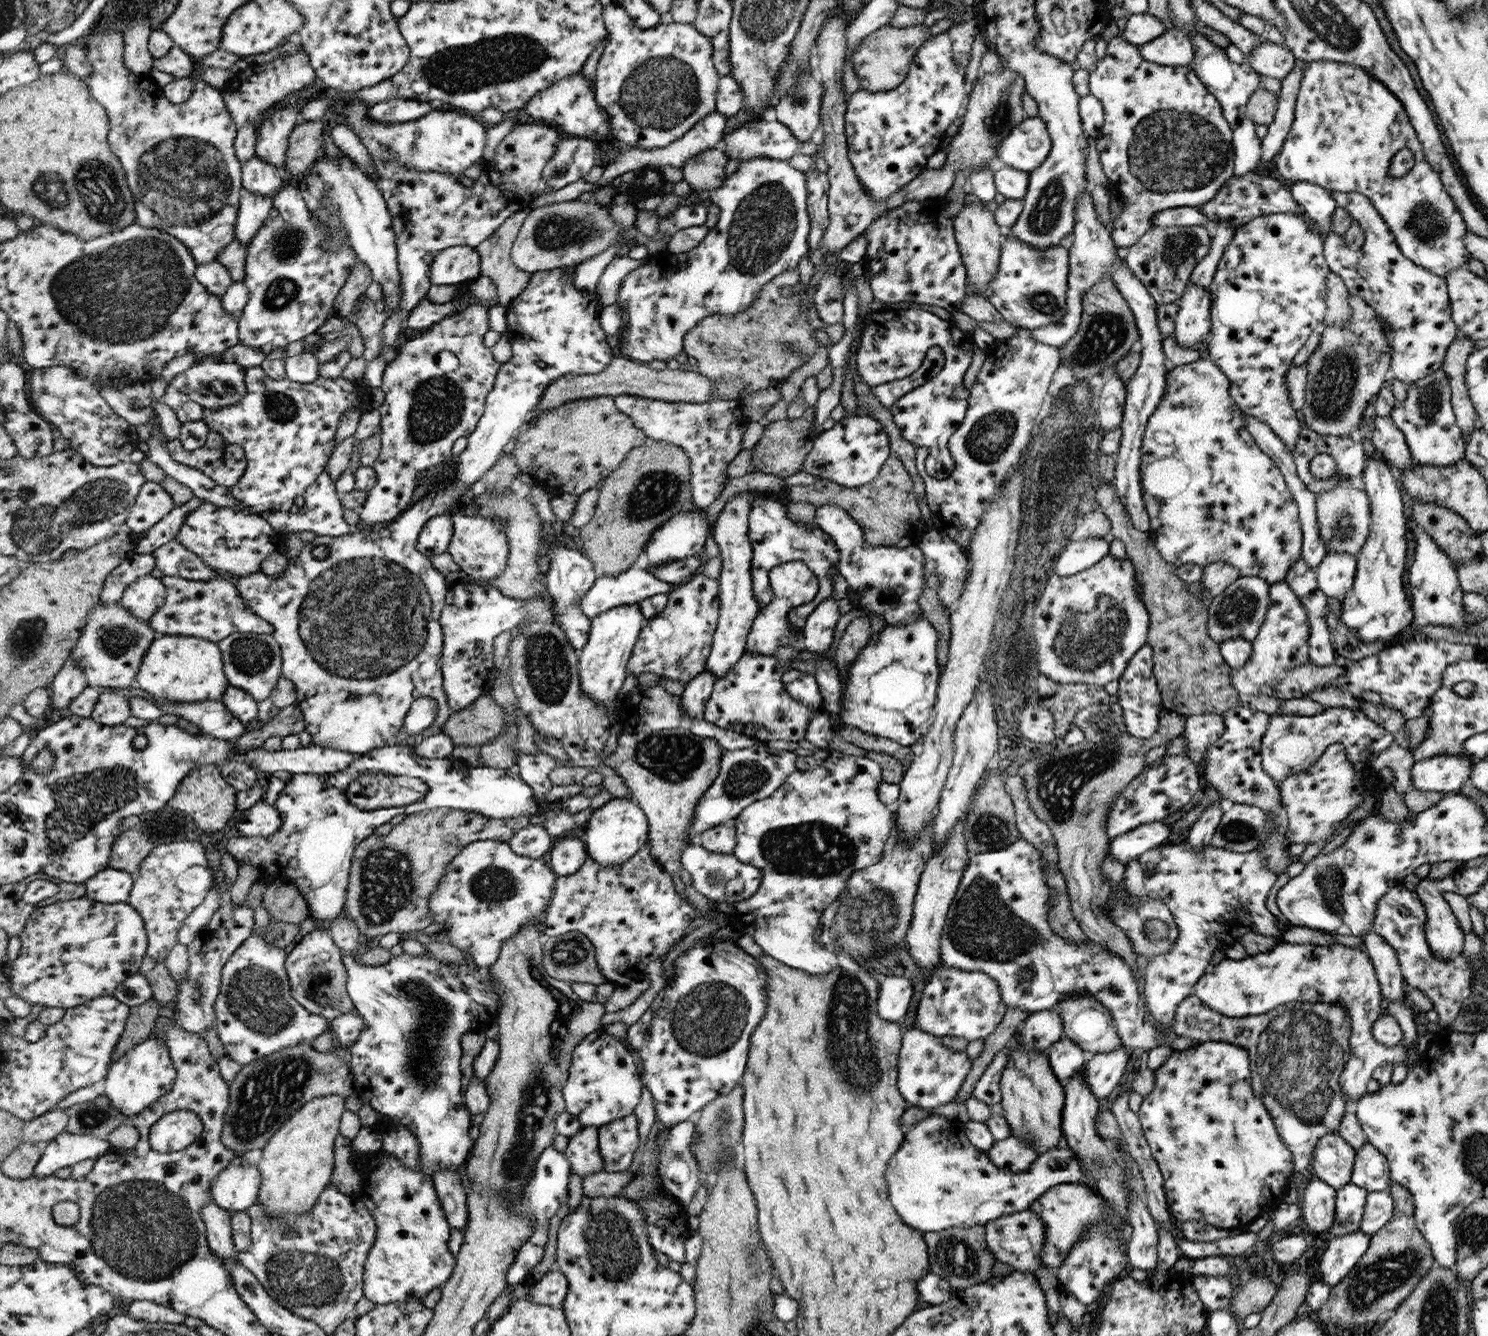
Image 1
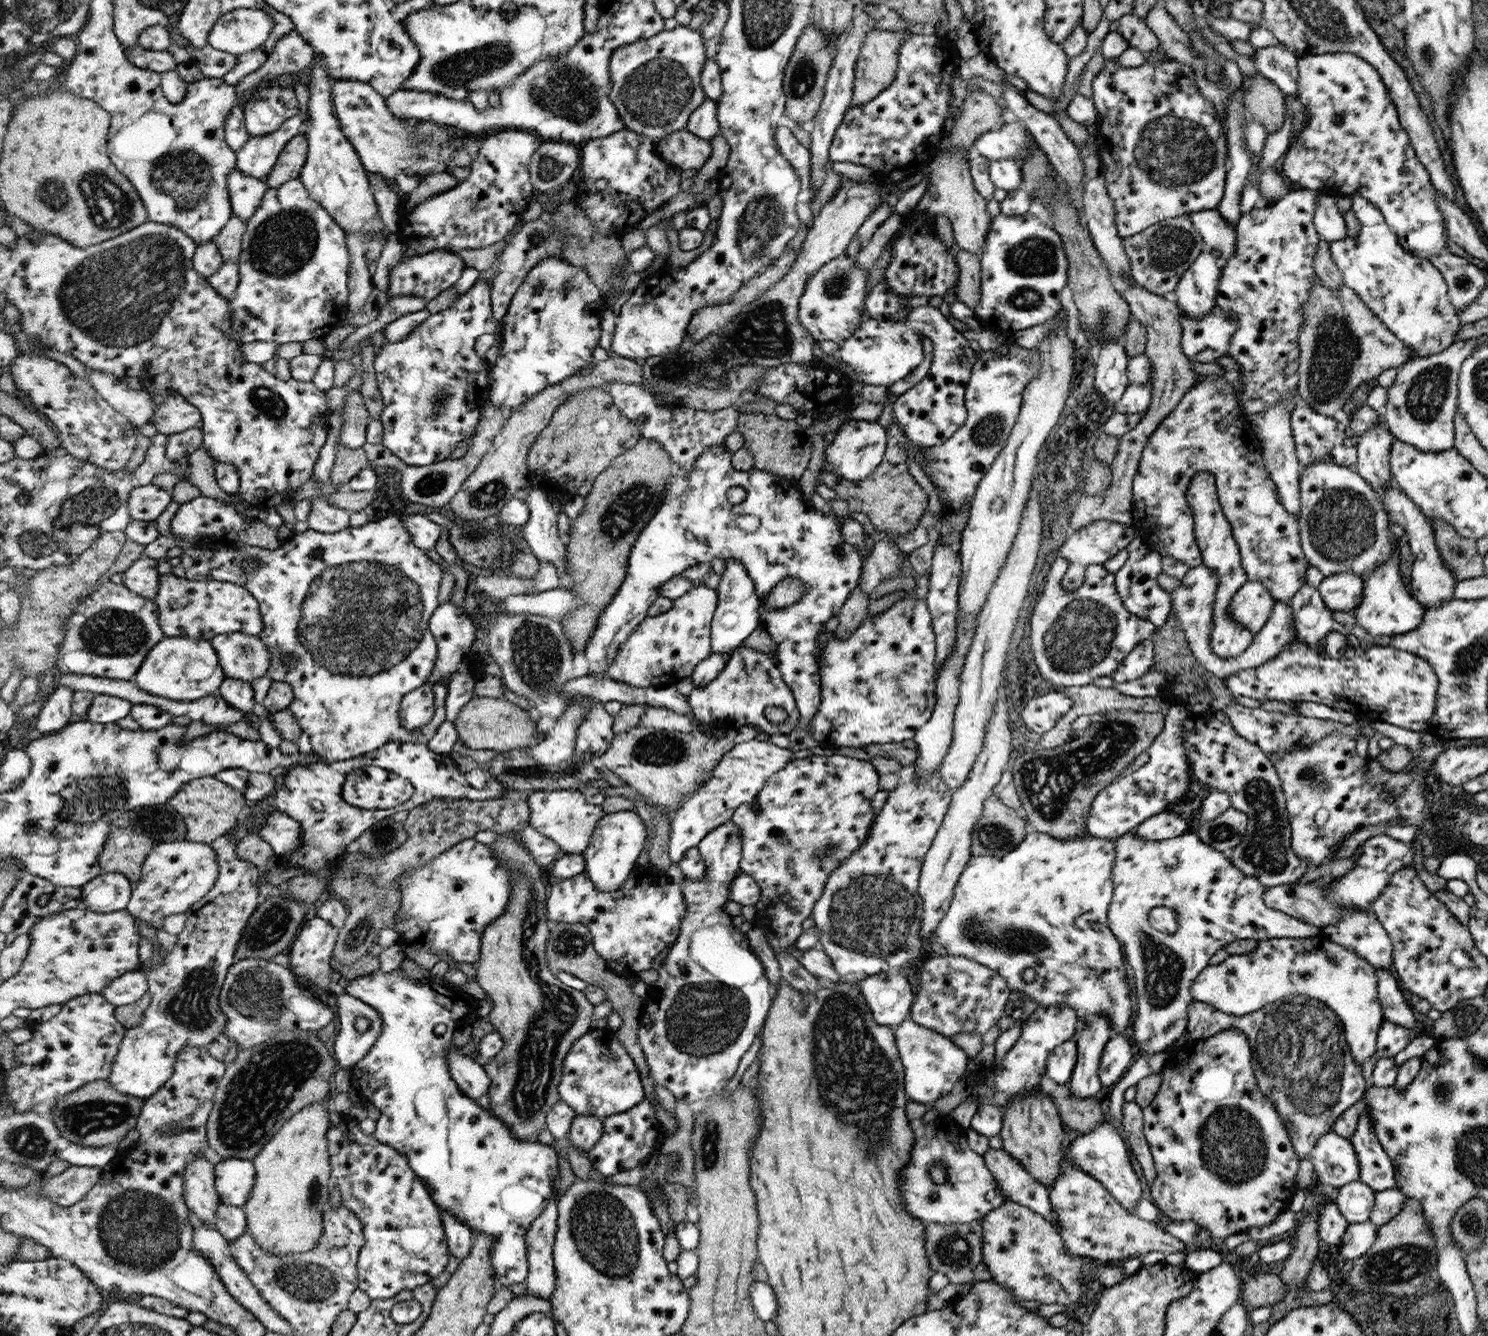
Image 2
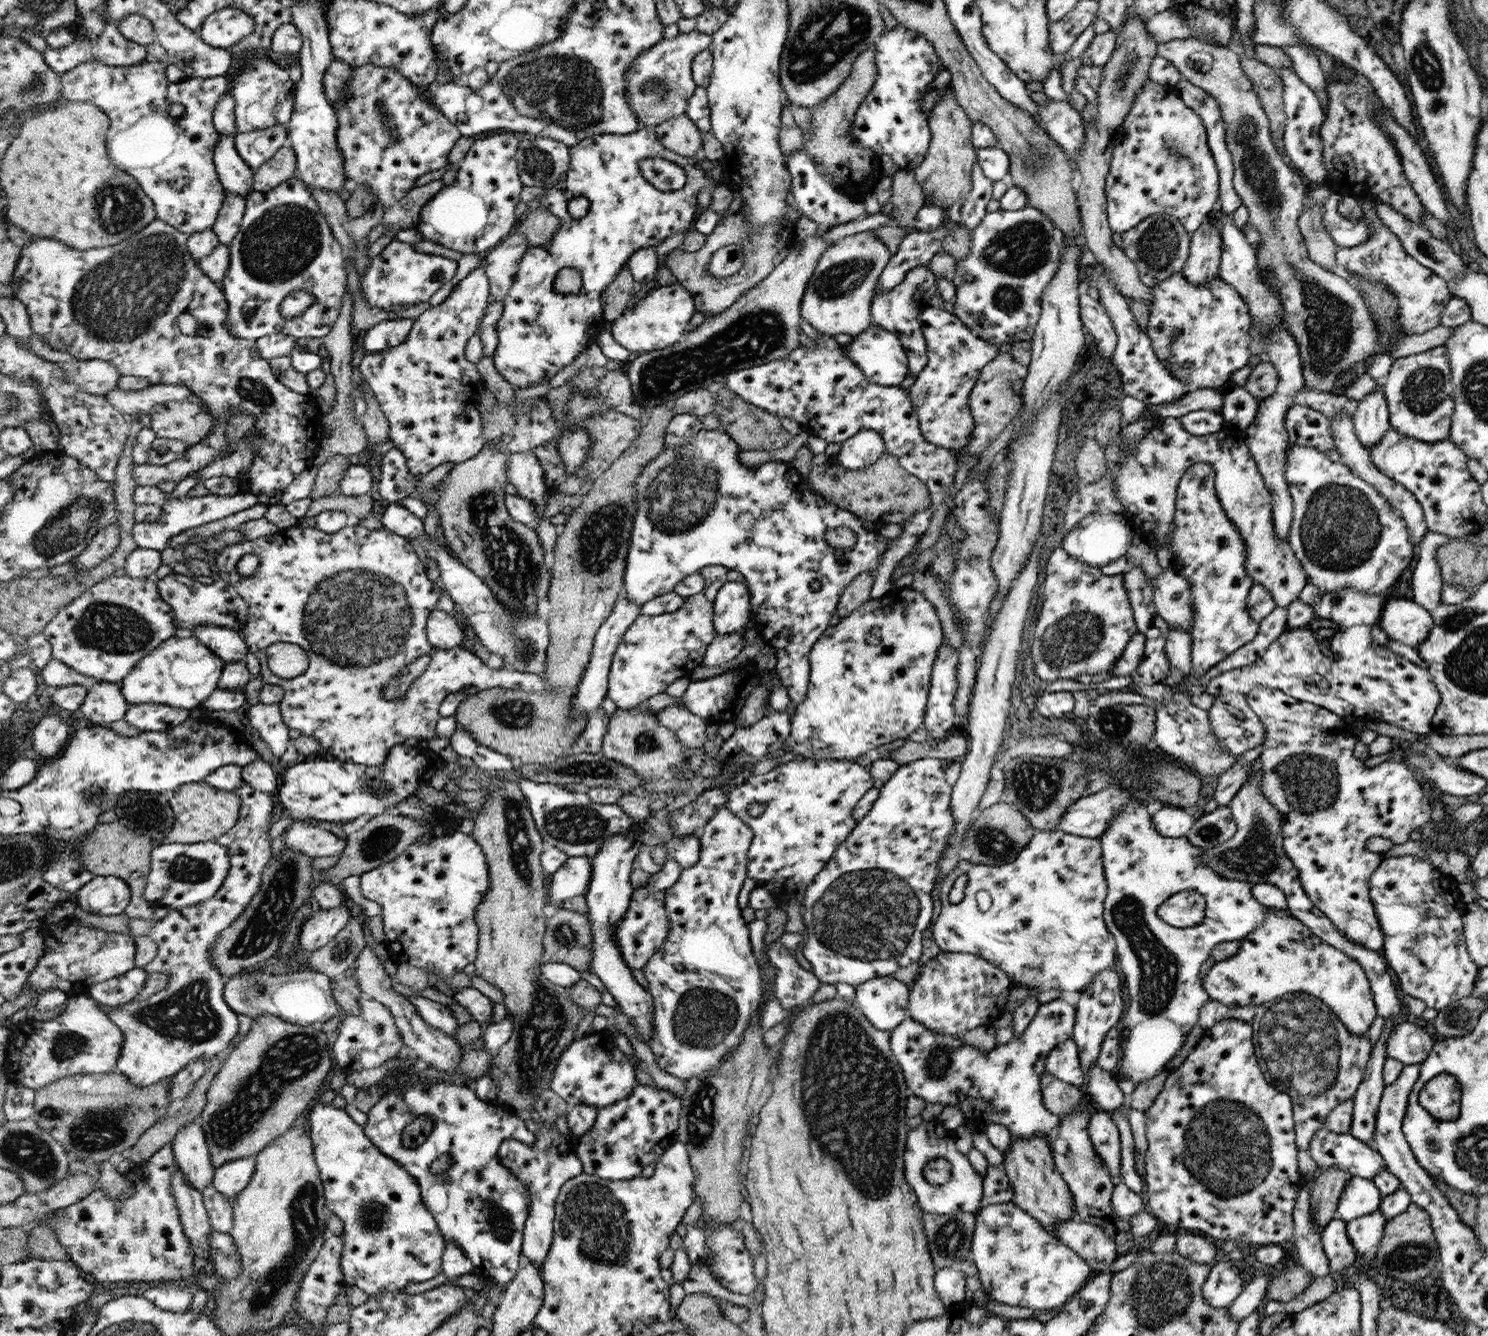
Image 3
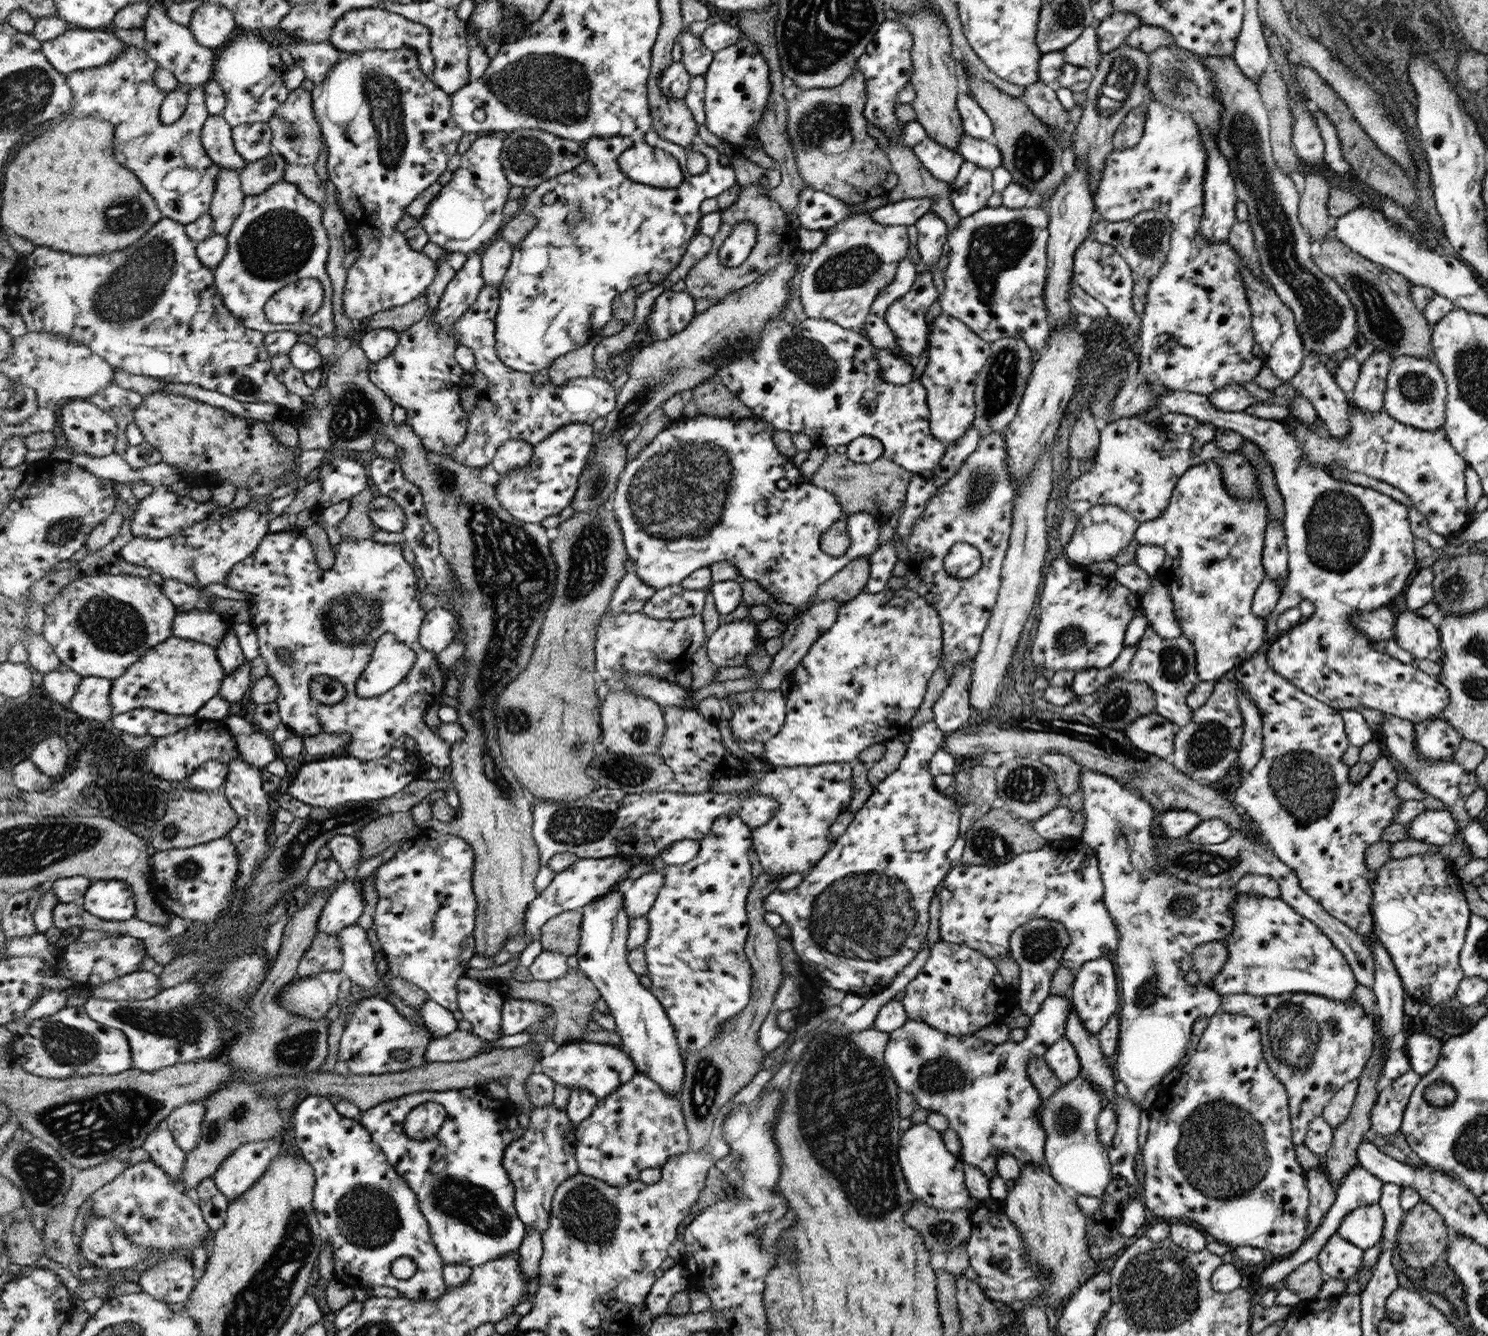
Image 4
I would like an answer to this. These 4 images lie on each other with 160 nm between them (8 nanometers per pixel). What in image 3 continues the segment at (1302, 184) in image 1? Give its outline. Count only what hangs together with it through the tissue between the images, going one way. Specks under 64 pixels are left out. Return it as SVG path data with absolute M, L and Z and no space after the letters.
M1332 193L1324 203L1324 215L1321 218L1330 238L1344 248L1352 248L1364 243L1371 235L1369 224L1363 218L1344 218L1338 214L1336 206L1338 206L1338 197Z

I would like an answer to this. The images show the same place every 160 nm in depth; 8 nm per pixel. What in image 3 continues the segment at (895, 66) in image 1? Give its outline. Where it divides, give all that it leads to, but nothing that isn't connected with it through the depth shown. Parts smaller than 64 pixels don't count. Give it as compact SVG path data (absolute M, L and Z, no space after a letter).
M869 47L864 53L858 56L853 62L853 70L845 78L844 84L838 90L830 95L825 101L822 101L822 107L813 111L811 109L811 138L803 142L803 150L812 158L822 174L833 185L837 183L839 191L848 197L862 201L864 197L875 189L881 178L884 176L880 165L878 152L872 149L864 149L854 141L853 130L857 110L860 108L873 86L877 82L877 58L875 50Z

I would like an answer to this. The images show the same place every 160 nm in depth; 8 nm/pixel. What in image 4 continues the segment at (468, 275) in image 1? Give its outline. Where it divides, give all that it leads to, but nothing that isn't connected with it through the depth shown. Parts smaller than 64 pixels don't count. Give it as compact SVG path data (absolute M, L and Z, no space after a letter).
M398 49L398 50L368 50L361 53L341 52L339 51L339 61L332 69L329 70L322 86L315 86L311 93L313 94L313 111L316 120L321 123L321 130L324 132L325 148L328 150L328 162L326 164L329 172L330 181L337 189L337 194L344 210L348 210L347 220L348 231L352 233L358 243L358 259L352 264L347 272L347 281L344 285L342 302L346 316L356 323L363 318L368 318L377 312L388 310L392 307L404 306L418 298L421 294L426 294L429 287L433 284L437 277L437 262L430 260L428 256L420 256L420 252L412 250L408 240L404 238L404 234L394 232L396 222L404 216L405 208L418 196L422 194L426 188L430 188L436 180L440 180L438 176L446 172L446 164L448 160L456 154L458 142L464 136L462 128L459 127L452 113L452 99L447 91L443 91L437 83L427 76L420 69L419 59L414 50Z

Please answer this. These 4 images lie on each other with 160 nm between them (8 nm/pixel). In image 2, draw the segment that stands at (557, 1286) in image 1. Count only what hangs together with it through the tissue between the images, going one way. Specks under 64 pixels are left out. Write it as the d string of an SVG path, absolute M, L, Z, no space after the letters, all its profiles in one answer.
M559 1180L555 1182L555 1192L550 1197L549 1205L545 1208L544 1213L532 1223L529 1231L526 1233L525 1239L528 1243L528 1257L529 1257L529 1274L526 1280L527 1290L535 1294L538 1298L549 1300L553 1294L554 1289L557 1288L557 1269L556 1263L553 1259L553 1244L556 1240L557 1234L557 1202L556 1202L556 1185Z

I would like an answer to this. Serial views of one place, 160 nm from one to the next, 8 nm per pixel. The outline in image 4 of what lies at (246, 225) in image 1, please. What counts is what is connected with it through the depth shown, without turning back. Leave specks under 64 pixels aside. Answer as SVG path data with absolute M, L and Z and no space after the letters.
M210 114L202 133L205 148L210 159L221 169L239 171L245 169L246 161L242 159L233 144L233 128L222 114Z

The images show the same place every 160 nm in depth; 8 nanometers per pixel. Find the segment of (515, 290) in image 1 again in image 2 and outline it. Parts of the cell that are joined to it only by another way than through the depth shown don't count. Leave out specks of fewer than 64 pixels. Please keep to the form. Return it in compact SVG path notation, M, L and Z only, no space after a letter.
M522 219L516 228L513 228L508 235L506 235L501 241L485 246L481 249L466 249L458 250L458 256L464 260L466 267L474 268L480 272L490 270L494 268L498 256L502 253L503 248L514 238L514 235L525 225L525 221Z

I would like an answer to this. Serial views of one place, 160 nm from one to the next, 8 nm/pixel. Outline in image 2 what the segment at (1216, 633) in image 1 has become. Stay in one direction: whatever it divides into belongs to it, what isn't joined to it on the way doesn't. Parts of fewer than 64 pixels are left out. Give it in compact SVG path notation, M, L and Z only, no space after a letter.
M1246 581L1234 594L1228 615L1236 623L1254 634L1268 622L1276 600L1261 582Z

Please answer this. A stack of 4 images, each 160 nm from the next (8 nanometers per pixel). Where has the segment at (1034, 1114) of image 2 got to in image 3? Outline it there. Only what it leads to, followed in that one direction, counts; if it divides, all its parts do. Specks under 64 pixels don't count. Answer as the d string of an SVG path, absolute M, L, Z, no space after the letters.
M1034 1135L1026 1140L1016 1137L1008 1148L1008 1154L1003 1158L1003 1167L1013 1187L1012 1201L1016 1203L1016 1206L1028 1211L1046 1231L1054 1236L1058 1234L1060 1222L1074 1222L1074 1218L1077 1217L1076 1203L1073 1202L1072 1191L1068 1183L1062 1178L1061 1171L1054 1163L1048 1138L1042 1135Z

